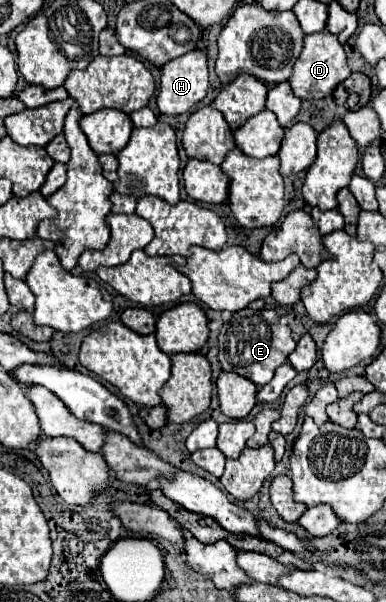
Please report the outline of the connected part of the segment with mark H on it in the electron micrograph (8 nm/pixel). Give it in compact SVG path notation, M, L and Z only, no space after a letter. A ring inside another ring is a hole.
M195 49L171 59L161 69L157 109L165 115L181 115L195 107L209 89L209 69L203 51Z

